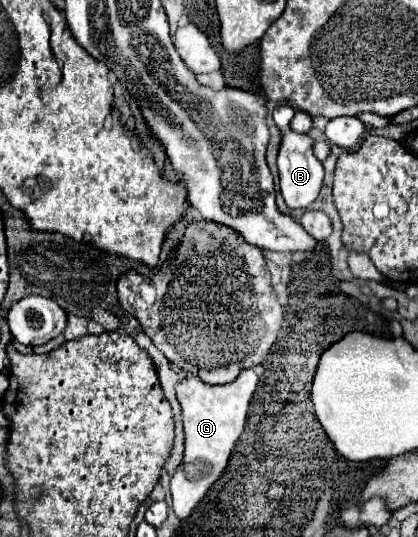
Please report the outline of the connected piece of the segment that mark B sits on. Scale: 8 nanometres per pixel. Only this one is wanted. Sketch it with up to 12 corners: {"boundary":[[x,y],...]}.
{"boundary":[[294,109],[272,113],[282,133],[280,191],[290,209],[320,193],[324,167],[310,135],[292,131]]}

